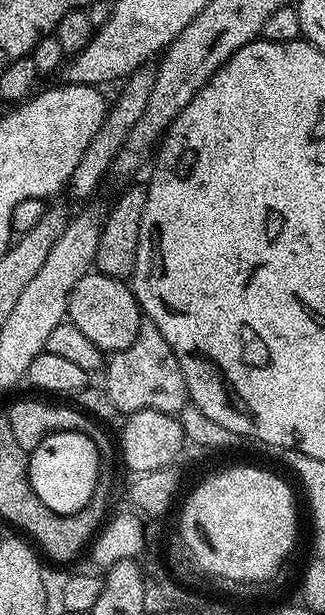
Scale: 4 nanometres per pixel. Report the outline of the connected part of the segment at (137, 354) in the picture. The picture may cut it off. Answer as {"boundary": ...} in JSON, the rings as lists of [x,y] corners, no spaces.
{"boundary":[[[141,320],[138,335],[134,343],[130,343],[130,347],[119,349],[107,358],[103,373],[104,389],[108,392],[109,399],[112,400],[113,407],[121,409],[124,415],[131,415],[143,409],[176,415],[181,412],[179,409],[184,404],[189,404],[182,367],[170,343],[166,343],[162,331],[158,331],[158,327],[154,327],[150,320]]]}

